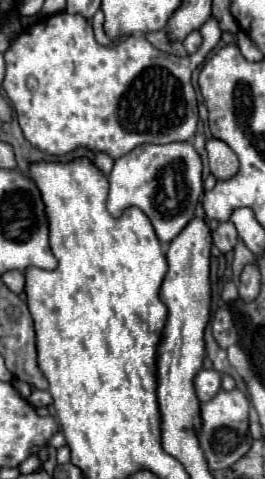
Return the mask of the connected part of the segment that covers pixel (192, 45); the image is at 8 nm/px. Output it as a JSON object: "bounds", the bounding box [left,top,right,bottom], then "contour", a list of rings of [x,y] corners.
{"bounds":[182,30,202,54],"contour":[[[198,30],[190,32],[190,34],[184,38],[182,44],[184,44],[184,48],[186,48],[188,54],[194,54],[194,52],[200,48],[200,44],[202,44],[202,36],[200,36],[200,32],[198,32]]]}

